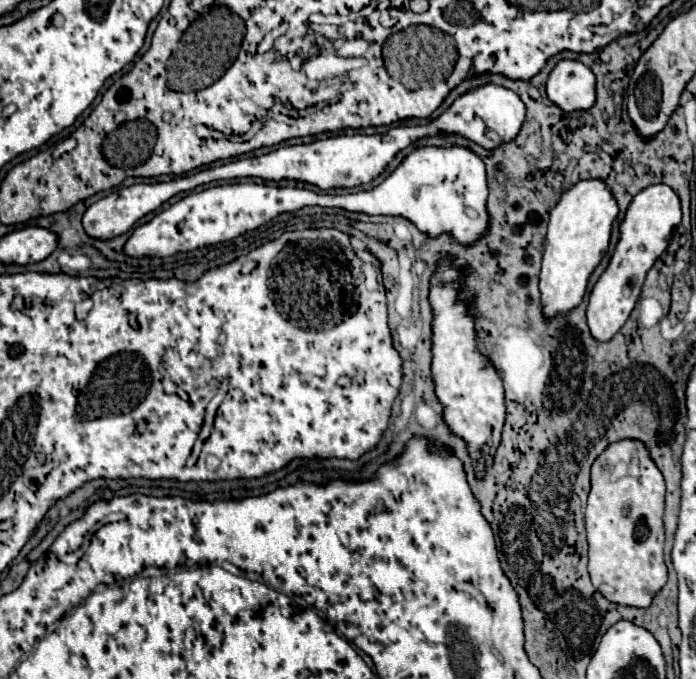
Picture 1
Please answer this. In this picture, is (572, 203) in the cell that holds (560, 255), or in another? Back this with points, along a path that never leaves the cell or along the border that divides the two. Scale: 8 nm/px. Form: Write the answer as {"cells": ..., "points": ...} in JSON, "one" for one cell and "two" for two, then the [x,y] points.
{"cells":"one","points":[[572,230]]}

